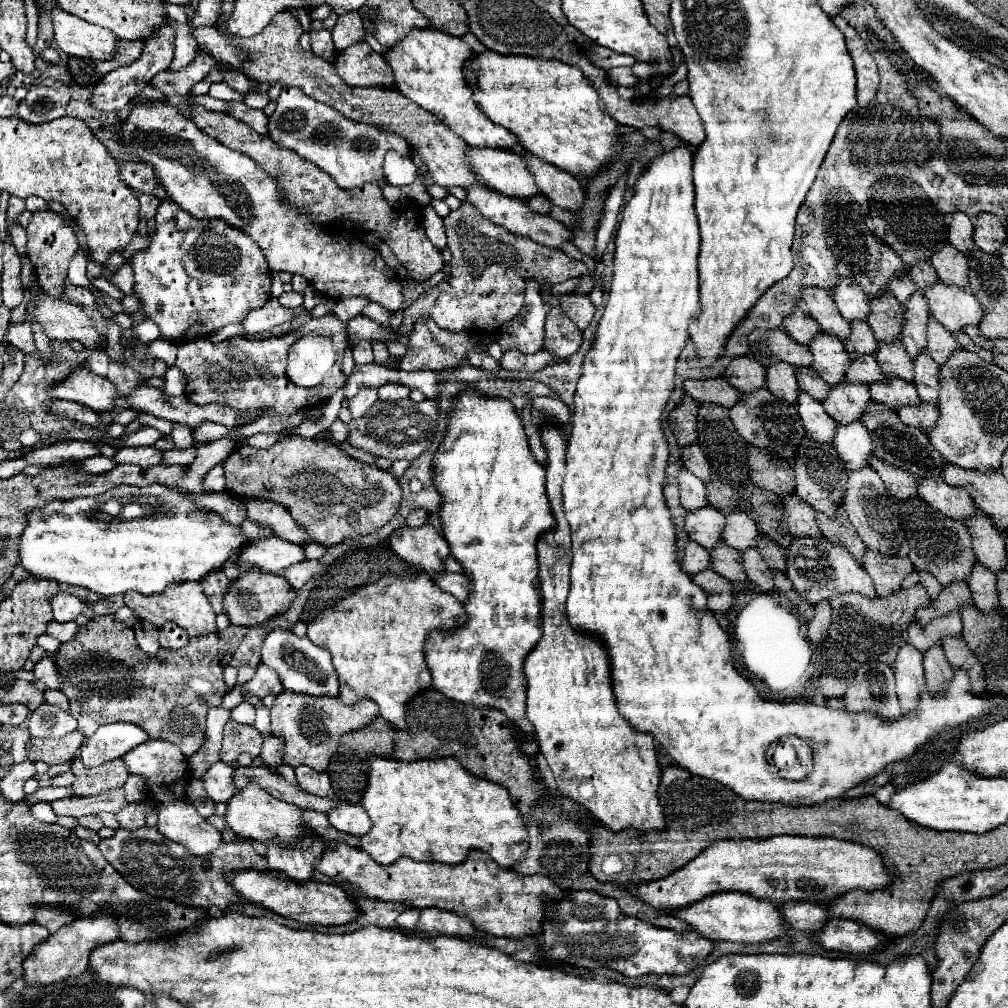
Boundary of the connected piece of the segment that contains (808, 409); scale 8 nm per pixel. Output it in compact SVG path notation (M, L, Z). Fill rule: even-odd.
M805 392L799 394L799 404L795 408L797 408L807 432L811 434L811 438L815 442L833 446L837 424L835 424L835 420L831 420L831 416L825 412L825 408L817 400L807 396Z

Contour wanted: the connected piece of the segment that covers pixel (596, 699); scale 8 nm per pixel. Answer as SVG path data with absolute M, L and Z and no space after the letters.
M543 428L541 432L543 446L547 448L547 496L553 508L553 516L557 520L557 528L541 536L537 544L539 552L539 580L541 580L541 618L543 618L543 638L535 646L535 650L525 658L525 678L527 678L527 718L535 726L539 752L545 756L549 768L553 770L557 788L563 796L583 804L597 822L613 832L635 830L639 834L661 832L665 828L663 808L657 798L659 782L661 782L661 766L657 758L657 748L653 736L639 736L639 732L631 732L631 726L619 716L611 680L609 680L609 656L607 650L601 648L601 642L589 634L575 632L569 626L565 600L569 594L569 536L567 536L567 520L563 518L563 500L561 500L561 482L565 476L565 428Z

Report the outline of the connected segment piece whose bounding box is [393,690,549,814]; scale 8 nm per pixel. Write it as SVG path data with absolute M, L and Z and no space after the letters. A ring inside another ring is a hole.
M429 690L417 700L409 704L407 720L411 730L399 732L395 730L395 760L439 760L453 756L463 768L467 768L473 776L483 780L497 782L509 790L511 800L519 808L521 814L529 814L533 808L543 804L543 796L547 794L547 784L539 772L539 764L535 758L523 754L521 742L523 738L509 728L509 720L503 712L493 708L473 708L463 706L437 690ZM449 714L449 722L443 722L443 716Z

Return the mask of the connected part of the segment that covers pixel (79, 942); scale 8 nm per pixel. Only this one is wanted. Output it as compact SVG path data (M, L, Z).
M95 916L95 920L73 920L69 926L63 926L59 932L51 934L35 952L25 960L25 978L29 984L53 984L71 976L79 976L89 966L89 954L93 948L113 942L119 936L119 924L117 920L111 920L111 916Z

